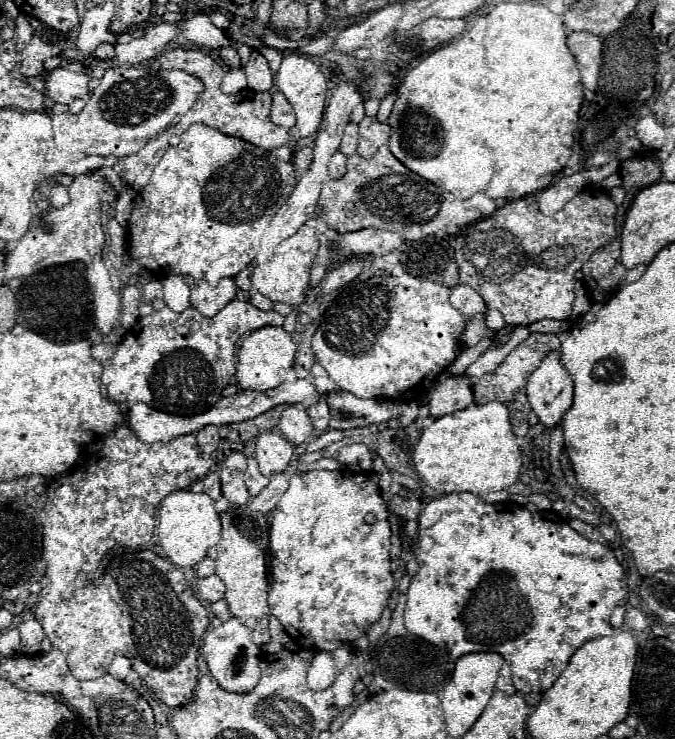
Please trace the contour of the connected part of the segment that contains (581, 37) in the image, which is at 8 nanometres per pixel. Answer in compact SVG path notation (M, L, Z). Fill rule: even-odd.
M571 33L567 37L569 49L575 55L581 71L581 81L585 89L597 91L599 75L601 75L601 41L595 35L589 33Z

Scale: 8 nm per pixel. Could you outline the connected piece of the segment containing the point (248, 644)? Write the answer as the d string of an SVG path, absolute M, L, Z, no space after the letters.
M231 617L221 627L211 629L205 635L203 657L205 657L207 665L209 665L211 675L217 679L217 683L225 691L231 691L231 693L249 693L259 683L259 677L261 677L259 647L251 641L249 629L237 617Z

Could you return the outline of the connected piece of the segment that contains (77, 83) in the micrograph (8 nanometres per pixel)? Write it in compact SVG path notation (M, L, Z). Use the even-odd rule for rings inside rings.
M55 67L47 75L47 95L55 103L69 105L91 91L91 75L85 71L71 71L69 67Z

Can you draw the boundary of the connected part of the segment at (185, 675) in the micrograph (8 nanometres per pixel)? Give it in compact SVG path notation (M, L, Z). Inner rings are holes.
M131 549L115 553L107 561L105 569L101 571L101 583L85 583L59 603L39 603L35 619L41 623L43 633L51 641L51 647L65 655L67 669L71 669L71 675L79 681L101 677L107 673L113 657L123 655L131 661L133 671L143 679L143 683L169 709L177 709L189 703L195 695L199 681L197 657L203 633L209 625L205 603L191 595L193 593L185 581L185 575L177 565L157 557L151 549Z

